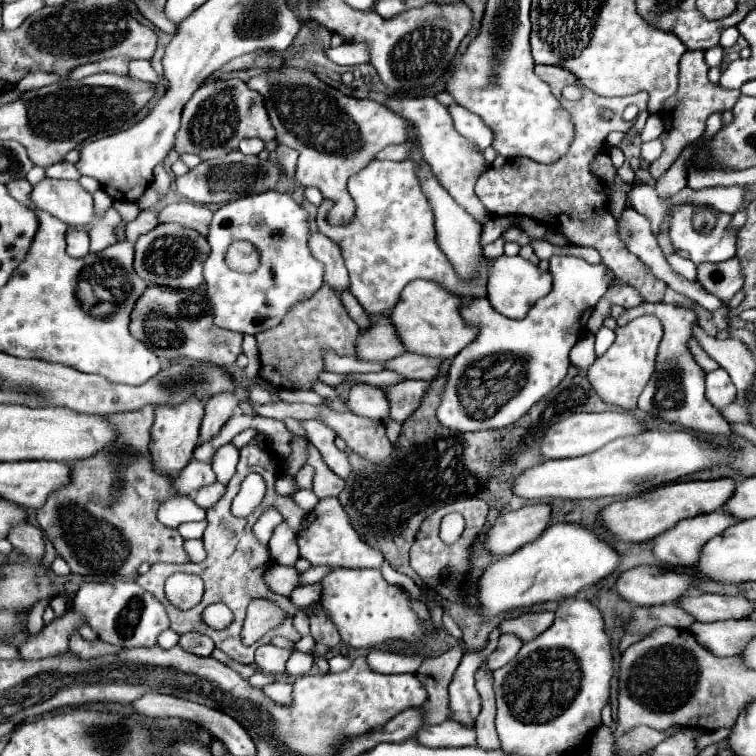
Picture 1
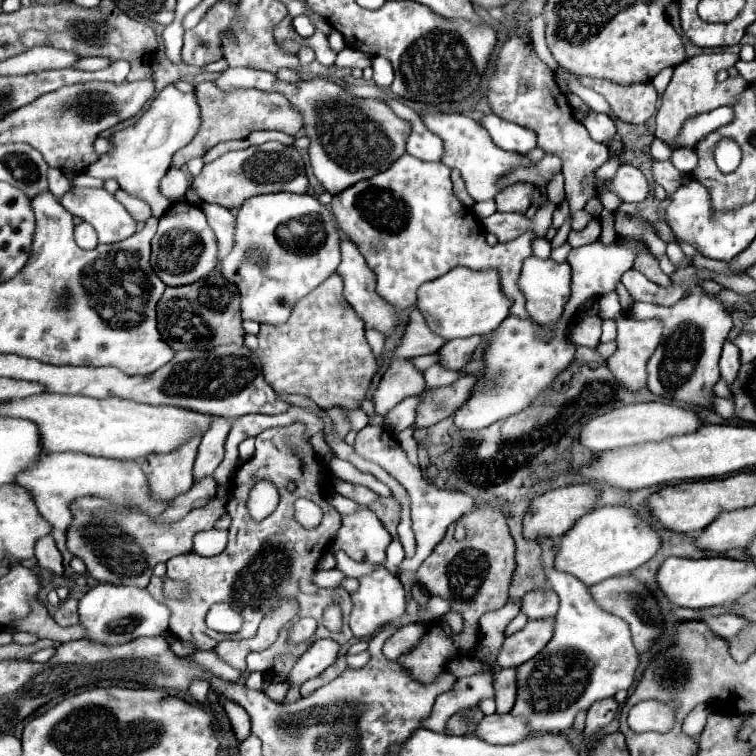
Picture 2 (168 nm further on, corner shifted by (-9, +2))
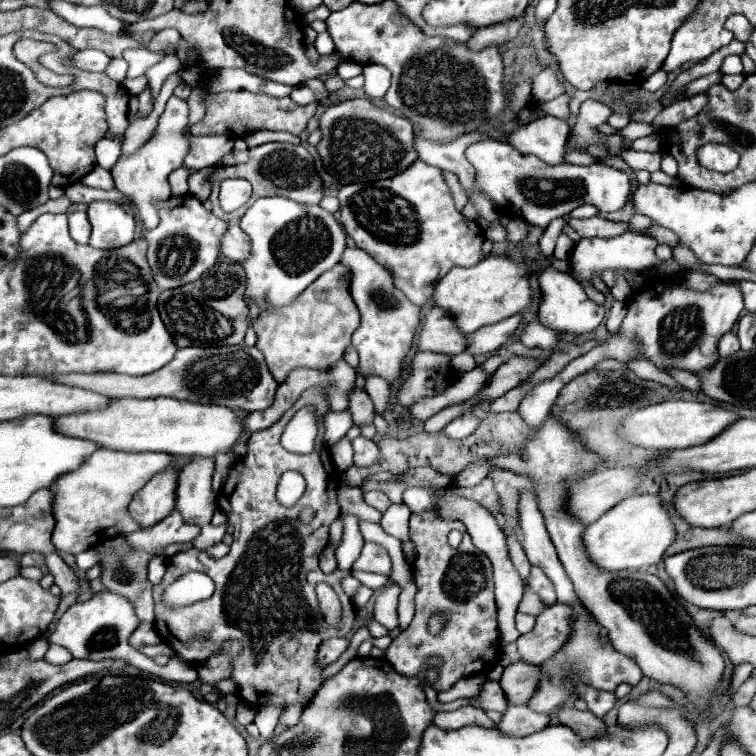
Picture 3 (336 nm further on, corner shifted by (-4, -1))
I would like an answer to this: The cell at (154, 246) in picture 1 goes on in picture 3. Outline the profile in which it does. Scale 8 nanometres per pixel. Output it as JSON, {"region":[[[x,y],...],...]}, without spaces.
{"region":[[[194,195],[170,197],[154,205],[160,215],[160,225],[144,233],[148,241],[148,263],[158,287],[162,291],[168,291],[196,281],[216,263],[220,255],[220,239],[226,233],[228,225],[212,215]]]}

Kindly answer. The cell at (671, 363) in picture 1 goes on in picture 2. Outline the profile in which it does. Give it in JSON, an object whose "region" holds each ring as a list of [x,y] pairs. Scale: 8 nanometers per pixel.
{"region":[[[689,294],[687,298],[681,298],[675,306],[669,308],[635,302],[629,310],[629,316],[633,320],[661,318],[665,324],[663,340],[647,364],[649,390],[657,396],[671,396],[675,402],[685,402],[689,406],[713,410],[713,386],[719,380],[717,362],[721,356],[721,346],[733,326],[733,320],[729,318],[725,306],[717,302],[715,296]]]}

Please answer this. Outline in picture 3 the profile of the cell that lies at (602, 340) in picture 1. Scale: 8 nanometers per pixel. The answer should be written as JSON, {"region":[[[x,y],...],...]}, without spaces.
{"region":[[[548,267],[540,275],[540,287],[542,287],[542,303],[538,309],[538,317],[540,317],[540,323],[544,323],[546,327],[560,333],[584,335],[594,331],[604,321],[604,313],[606,313],[604,307],[588,299],[588,295],[584,293],[584,287],[574,277],[564,275],[554,267]]]}

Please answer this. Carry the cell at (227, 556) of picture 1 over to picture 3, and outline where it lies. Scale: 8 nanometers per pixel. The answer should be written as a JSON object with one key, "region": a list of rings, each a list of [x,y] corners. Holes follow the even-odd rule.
{"region":[[[318,385],[306,389],[280,421],[268,429],[252,433],[248,439],[248,455],[236,461],[230,469],[230,475],[218,493],[218,507],[228,513],[228,525],[234,533],[230,553],[222,559],[212,559],[198,549],[176,553],[168,559],[162,583],[154,587],[156,631],[160,633],[160,639],[176,651],[176,655],[182,655],[184,661],[202,663],[220,653],[226,641],[238,641],[242,645],[240,653],[232,661],[232,679],[240,689],[240,697],[256,707],[266,703],[282,709],[296,703],[302,703],[304,707],[310,705],[320,691],[320,685],[326,683],[324,667],[316,663],[316,651],[320,643],[332,637],[346,637],[356,617],[352,599],[342,591],[340,585],[350,571],[336,569],[330,575],[324,575],[318,567],[318,535],[328,533],[330,523],[340,515],[336,501],[338,481],[334,479],[336,465],[332,463],[330,453],[324,449],[324,425],[320,425],[318,431],[318,449],[310,455],[288,453],[280,445],[282,431],[292,415],[306,403],[320,401],[326,401],[324,389]],[[278,469],[294,469],[302,473],[308,483],[300,503],[292,509],[284,509],[274,497],[278,481],[276,477],[284,473],[278,473]],[[306,507],[314,509],[314,519],[310,523],[300,521],[300,511]],[[190,571],[206,573],[216,585],[214,595],[192,605],[166,607],[164,589]],[[320,581],[330,583],[340,595],[342,617],[338,625],[328,625],[320,613],[314,593],[314,587]],[[288,641],[298,643],[298,651],[292,657],[284,657],[282,653],[282,647]]]}

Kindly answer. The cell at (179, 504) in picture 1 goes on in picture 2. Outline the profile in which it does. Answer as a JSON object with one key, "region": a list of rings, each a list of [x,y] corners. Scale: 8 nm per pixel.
{"region":[[[73,452],[43,454],[29,468],[19,472],[15,482],[31,492],[37,510],[47,518],[51,526],[63,532],[69,528],[69,522],[71,522],[69,502],[77,496],[85,496],[85,494],[105,496],[121,504],[137,506],[155,518],[161,516],[171,504],[169,500],[155,500],[151,496],[147,478],[133,460],[107,460],[107,458],[87,456],[87,454],[73,454]]]}

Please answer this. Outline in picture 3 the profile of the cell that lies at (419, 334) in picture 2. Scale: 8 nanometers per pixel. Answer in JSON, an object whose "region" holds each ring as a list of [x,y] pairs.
{"region":[[[434,307],[426,315],[426,323],[418,337],[418,349],[458,355],[464,353],[466,347],[468,347],[466,335],[460,333],[454,317],[450,313],[444,313],[442,307]]]}

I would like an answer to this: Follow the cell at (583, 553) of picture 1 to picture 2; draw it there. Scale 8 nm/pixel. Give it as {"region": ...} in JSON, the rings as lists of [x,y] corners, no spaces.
{"region":[[[603,506],[603,508],[595,508],[595,510],[587,512],[587,514],[583,514],[573,524],[573,528],[563,534],[563,538],[555,546],[555,570],[573,574],[583,584],[593,586],[593,584],[599,584],[601,580],[607,580],[607,578],[613,578],[613,576],[625,576],[631,570],[639,568],[641,564],[645,564],[647,560],[651,560],[655,556],[659,546],[661,546],[659,534],[647,522],[639,520],[631,508],[625,508],[625,506]]]}

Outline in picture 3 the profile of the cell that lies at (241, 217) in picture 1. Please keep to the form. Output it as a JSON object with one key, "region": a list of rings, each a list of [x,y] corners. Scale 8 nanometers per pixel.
{"region":[[[264,197],[254,201],[254,205],[240,219],[240,227],[252,239],[252,255],[244,261],[244,271],[248,277],[246,297],[254,299],[262,309],[274,309],[288,305],[296,295],[300,295],[314,279],[318,279],[324,271],[332,269],[346,249],[346,231],[338,223],[338,219],[324,211],[318,205],[300,205],[286,197]]]}

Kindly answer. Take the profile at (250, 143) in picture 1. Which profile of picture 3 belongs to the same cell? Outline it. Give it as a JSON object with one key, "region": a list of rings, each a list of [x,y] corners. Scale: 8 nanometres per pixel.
{"region":[[[254,131],[254,133],[246,135],[248,147],[258,147],[262,143],[268,143],[268,141],[284,141],[284,143],[300,145],[300,137],[296,137],[292,133],[284,133],[284,131]]]}

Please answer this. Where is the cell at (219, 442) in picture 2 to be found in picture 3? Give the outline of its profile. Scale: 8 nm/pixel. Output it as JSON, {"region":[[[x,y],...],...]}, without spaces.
{"region":[[[196,457],[188,469],[178,473],[176,509],[186,525],[204,527],[216,511],[216,497],[212,491],[214,459]]]}

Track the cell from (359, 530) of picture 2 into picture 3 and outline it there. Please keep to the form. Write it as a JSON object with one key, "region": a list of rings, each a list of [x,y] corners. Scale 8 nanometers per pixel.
{"region":[[[364,543],[364,549],[354,563],[356,571],[370,571],[370,573],[380,573],[380,575],[390,575],[392,573],[392,561],[388,553],[376,545],[376,543]]]}

